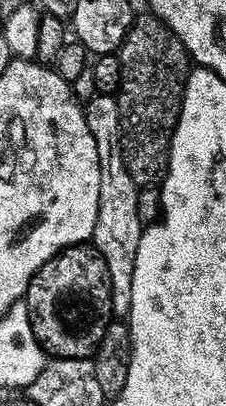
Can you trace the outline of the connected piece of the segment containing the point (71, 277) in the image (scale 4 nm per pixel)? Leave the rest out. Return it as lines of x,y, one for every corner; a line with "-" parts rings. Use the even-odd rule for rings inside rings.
92,245
64,248
33,273
26,288
27,303
27,326
49,356
91,359
114,319
106,261

